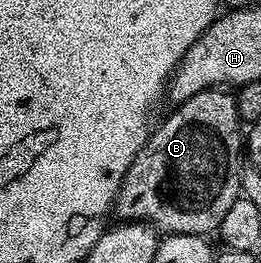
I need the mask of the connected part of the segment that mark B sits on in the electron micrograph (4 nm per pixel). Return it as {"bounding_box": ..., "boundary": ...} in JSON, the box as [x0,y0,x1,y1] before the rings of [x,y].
{"bounding_box":[115,87,243,235],"boundary":[[[218,87],[216,89],[208,89],[207,91],[199,91],[199,95],[191,95],[191,99],[180,102],[174,109],[177,110],[175,110],[158,129],[156,126],[156,128],[150,132],[148,139],[145,141],[145,145],[135,155],[135,159],[123,179],[121,189],[117,193],[115,213],[121,216],[118,218],[120,218],[122,222],[139,221],[148,223],[152,225],[154,229],[165,235],[170,233],[209,235],[209,232],[212,234],[219,229],[224,215],[230,210],[231,205],[235,203],[241,191],[241,175],[243,172],[243,122],[237,110],[237,98],[228,88]]]}

